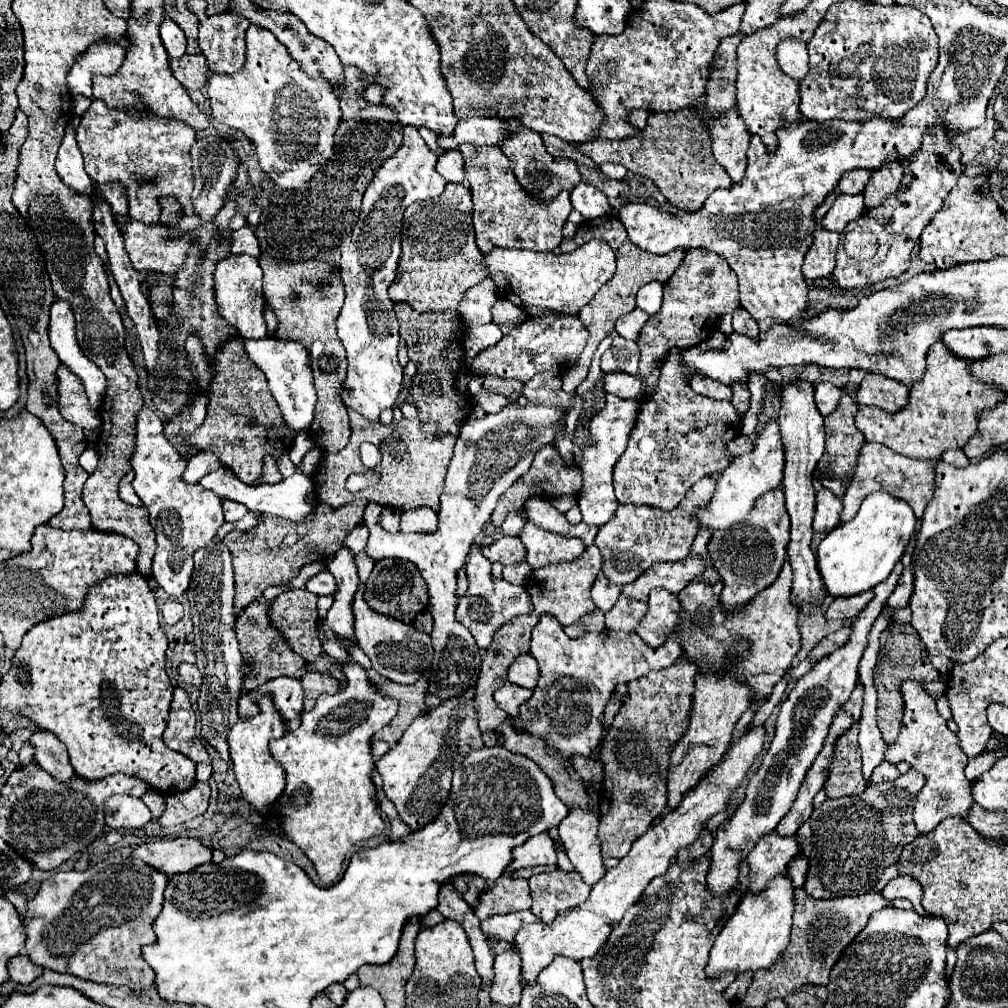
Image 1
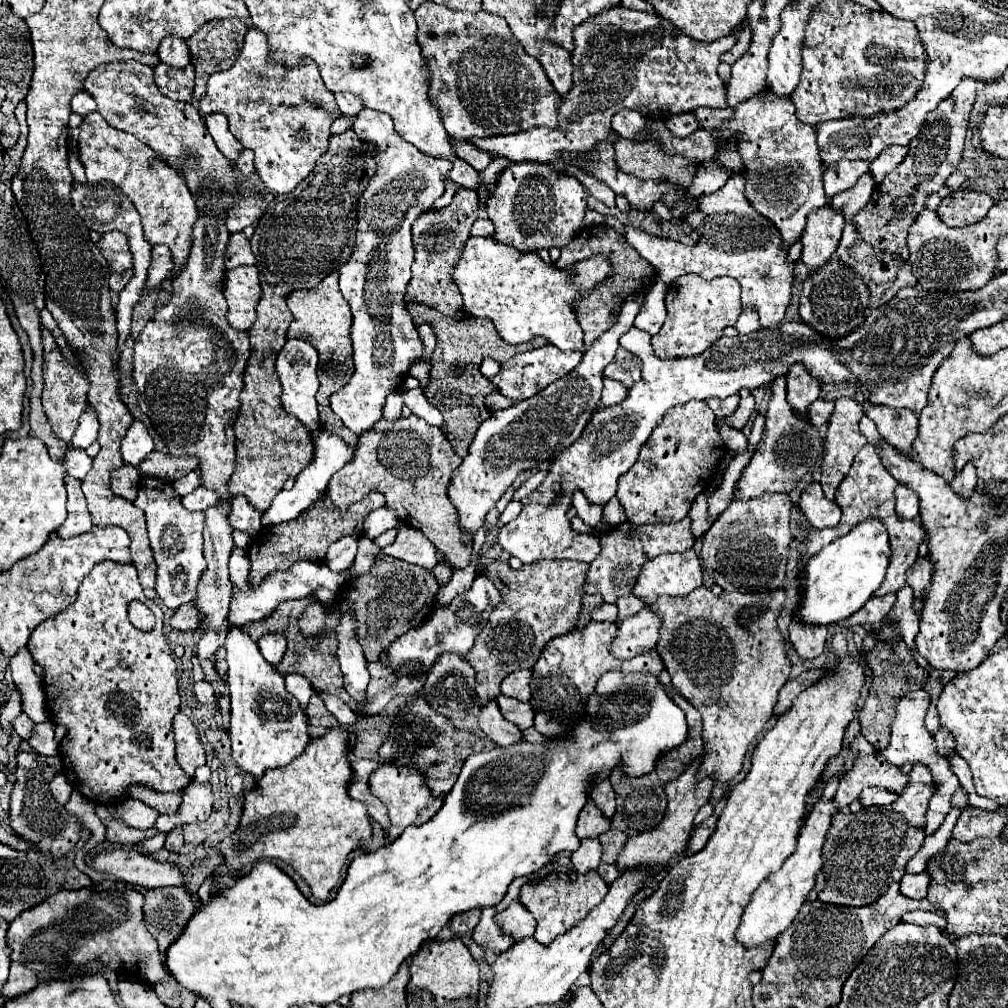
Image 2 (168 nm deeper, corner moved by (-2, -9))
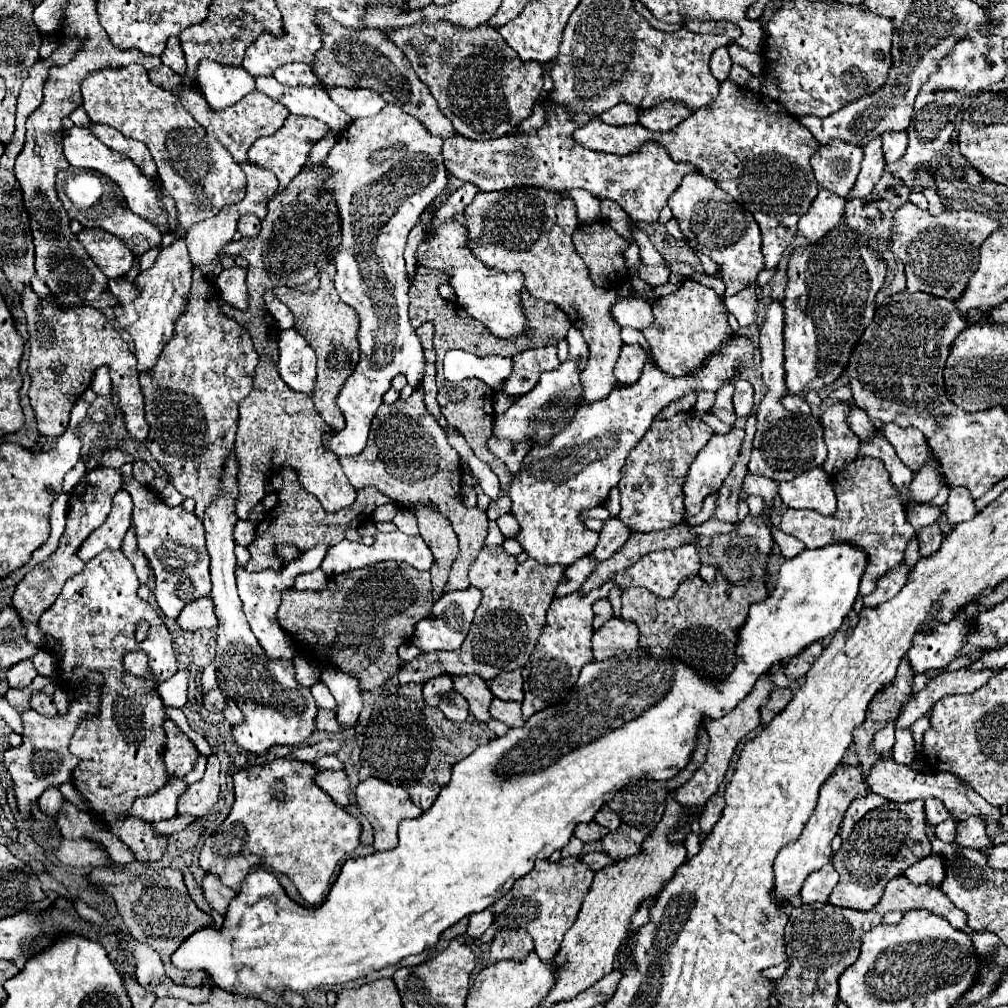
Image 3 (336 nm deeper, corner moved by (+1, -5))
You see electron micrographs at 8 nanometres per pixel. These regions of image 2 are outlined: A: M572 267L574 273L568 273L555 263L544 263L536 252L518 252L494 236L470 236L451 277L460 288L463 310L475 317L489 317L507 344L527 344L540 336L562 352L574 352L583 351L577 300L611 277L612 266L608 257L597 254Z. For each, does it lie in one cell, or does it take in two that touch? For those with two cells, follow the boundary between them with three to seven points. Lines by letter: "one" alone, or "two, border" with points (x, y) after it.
A: one

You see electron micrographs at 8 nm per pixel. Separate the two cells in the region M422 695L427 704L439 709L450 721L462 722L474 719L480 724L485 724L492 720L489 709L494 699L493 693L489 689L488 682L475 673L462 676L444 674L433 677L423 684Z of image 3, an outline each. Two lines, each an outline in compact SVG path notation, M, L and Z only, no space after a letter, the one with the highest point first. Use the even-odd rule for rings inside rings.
M475 673L462 676L453 675L452 678L454 691L460 693L469 703L471 719L480 724L492 720L489 709L494 696L489 689L488 682Z
M452 674L429 679L422 687L427 704L439 709L450 721L462 722L471 719L469 703L460 693L454 691Z

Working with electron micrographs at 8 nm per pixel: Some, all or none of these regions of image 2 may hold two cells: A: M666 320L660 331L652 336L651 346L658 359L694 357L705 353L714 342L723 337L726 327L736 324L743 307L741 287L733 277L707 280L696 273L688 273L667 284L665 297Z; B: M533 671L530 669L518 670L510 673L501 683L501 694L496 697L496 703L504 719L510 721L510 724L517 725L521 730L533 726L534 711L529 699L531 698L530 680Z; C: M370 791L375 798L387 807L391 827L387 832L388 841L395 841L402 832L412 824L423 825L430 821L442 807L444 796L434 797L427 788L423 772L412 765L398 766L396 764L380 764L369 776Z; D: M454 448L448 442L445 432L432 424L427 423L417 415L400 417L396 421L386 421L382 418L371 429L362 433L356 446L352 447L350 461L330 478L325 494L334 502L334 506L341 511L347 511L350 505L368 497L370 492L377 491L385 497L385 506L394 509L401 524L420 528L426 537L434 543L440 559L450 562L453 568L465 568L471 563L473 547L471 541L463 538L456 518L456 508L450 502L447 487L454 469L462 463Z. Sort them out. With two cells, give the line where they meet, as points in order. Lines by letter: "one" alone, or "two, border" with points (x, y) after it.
A: one
B: two, border (501, 694), (515, 699), (528, 702)
C: one
D: one

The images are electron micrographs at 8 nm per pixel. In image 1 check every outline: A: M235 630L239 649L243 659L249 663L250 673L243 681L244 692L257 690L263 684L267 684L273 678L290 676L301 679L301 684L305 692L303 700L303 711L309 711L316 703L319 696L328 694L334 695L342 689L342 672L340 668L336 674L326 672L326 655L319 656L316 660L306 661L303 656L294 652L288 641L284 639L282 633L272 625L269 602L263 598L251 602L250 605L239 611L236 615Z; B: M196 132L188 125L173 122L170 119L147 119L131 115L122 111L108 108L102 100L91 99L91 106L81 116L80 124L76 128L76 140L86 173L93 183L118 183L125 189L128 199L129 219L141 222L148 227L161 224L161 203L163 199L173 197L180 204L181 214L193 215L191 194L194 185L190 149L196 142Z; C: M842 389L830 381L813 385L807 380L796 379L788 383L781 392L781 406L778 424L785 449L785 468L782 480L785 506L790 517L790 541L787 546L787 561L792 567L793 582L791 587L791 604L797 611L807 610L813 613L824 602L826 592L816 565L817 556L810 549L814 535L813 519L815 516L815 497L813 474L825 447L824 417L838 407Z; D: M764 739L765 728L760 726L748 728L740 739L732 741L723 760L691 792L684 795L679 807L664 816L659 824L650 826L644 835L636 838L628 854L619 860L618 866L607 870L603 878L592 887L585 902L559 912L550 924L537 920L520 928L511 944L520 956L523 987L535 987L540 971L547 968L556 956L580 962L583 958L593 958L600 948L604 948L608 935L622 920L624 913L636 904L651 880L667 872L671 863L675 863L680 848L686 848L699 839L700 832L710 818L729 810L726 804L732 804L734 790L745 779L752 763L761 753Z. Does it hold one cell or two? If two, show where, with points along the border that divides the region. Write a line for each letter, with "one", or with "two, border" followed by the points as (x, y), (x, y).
A: two, border (301, 679), (309, 671), (324, 673), (338, 682), (339, 689)
B: one
C: two, border (815, 385), (815, 405), (823, 417)
D: one

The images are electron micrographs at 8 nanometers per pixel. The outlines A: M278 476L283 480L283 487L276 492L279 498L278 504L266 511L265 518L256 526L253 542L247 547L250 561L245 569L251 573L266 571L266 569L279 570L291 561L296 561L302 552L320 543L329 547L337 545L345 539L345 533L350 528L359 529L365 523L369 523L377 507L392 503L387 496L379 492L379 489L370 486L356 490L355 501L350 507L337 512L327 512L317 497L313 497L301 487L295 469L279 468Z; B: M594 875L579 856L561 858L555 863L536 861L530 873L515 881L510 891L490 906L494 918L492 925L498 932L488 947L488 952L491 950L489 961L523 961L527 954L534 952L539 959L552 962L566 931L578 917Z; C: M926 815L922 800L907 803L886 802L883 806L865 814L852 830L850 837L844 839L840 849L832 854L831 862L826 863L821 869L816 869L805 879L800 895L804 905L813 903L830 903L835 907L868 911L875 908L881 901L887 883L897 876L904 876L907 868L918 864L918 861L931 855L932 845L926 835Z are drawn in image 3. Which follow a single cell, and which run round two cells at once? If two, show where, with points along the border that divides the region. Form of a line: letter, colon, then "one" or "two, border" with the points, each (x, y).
A: two, border (302, 551), (290, 543), (280, 543), (275, 548), (275, 553), (282, 565)
B: two, border (498, 931), (502, 929), (523, 929), (530, 936), (534, 951)
C: two, border (831, 862), (839, 877), (828, 896), (828, 901)

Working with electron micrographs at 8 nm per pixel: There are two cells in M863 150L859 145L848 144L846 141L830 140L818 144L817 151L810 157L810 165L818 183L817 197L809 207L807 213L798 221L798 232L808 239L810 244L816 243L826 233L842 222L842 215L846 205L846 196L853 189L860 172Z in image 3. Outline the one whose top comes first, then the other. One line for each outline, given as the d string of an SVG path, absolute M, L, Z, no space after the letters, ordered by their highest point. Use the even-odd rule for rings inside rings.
M830 140L818 144L810 165L820 188L846 198L857 182L862 159L863 150L859 145Z
M819 187L817 197L798 221L798 232L801 232L810 244L816 243L842 222L845 205L846 198Z

